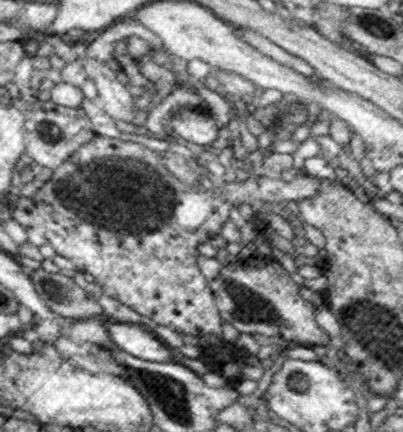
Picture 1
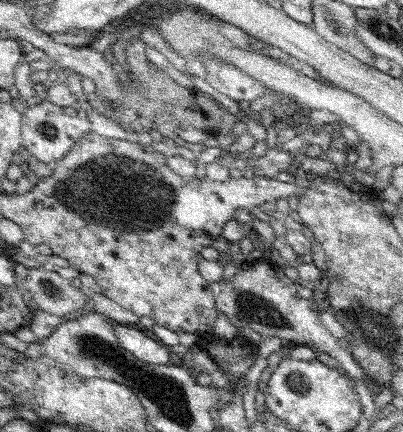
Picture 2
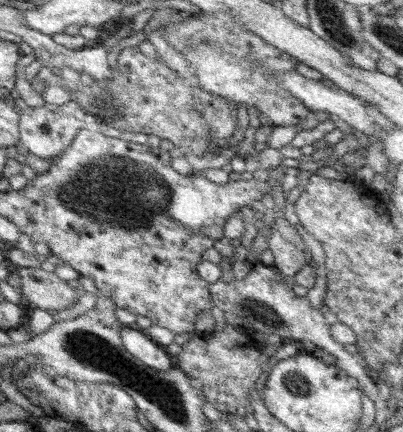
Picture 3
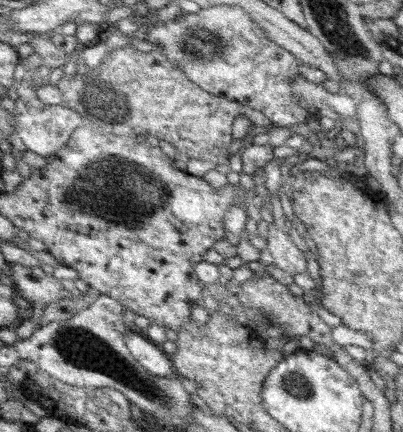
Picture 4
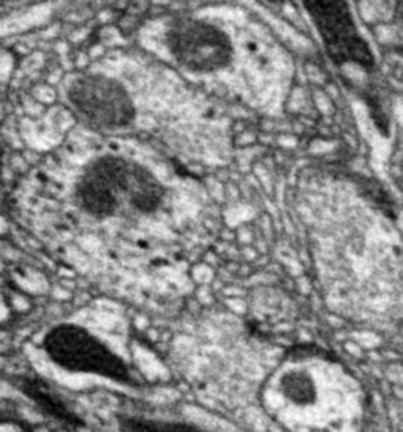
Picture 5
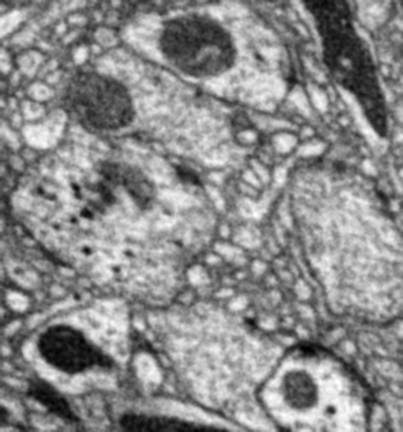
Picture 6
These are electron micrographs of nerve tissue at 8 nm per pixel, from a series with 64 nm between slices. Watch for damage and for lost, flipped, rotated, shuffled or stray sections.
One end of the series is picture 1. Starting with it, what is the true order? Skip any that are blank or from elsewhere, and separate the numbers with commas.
1, 2, 3, 4, 5, 6

